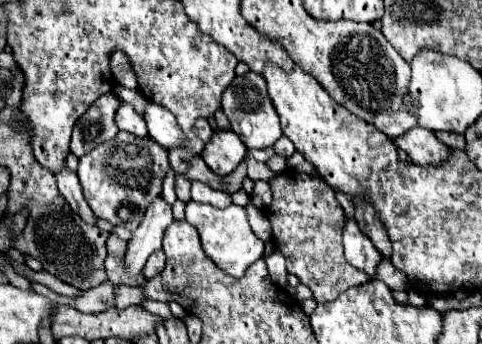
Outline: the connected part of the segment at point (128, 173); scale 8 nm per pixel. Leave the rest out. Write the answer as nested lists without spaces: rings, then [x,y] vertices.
[[[120,131],[116,139],[98,145],[90,153],[80,157],[78,177],[88,205],[96,217],[110,221],[112,225],[124,225],[134,229],[140,223],[140,203],[142,211],[152,203],[158,193],[162,193],[162,181],[168,171],[168,153],[150,137],[134,137]]]

